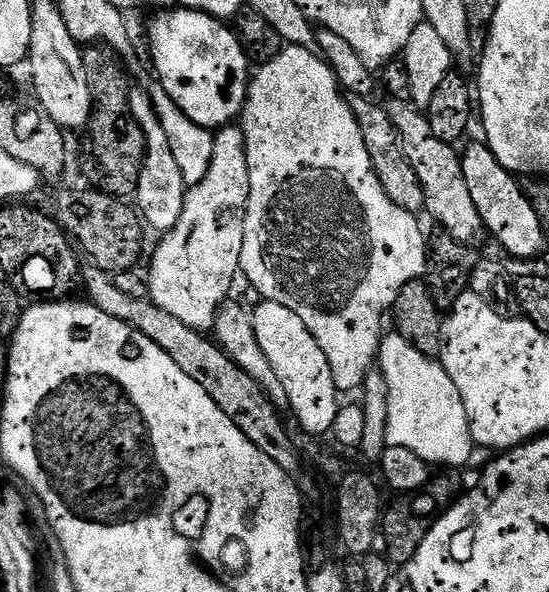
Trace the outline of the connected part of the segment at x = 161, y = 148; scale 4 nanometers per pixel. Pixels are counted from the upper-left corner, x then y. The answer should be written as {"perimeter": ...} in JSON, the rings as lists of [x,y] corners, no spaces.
{"perimeter":[[[132,99],[131,116],[138,122],[143,136],[147,139],[147,162],[141,170],[141,182],[134,195],[134,199],[139,200],[137,211],[150,231],[152,228],[153,231],[159,232],[158,234],[166,234],[173,230],[173,226],[177,226],[181,218],[183,199],[187,197],[189,188],[183,182],[181,169],[177,166],[177,158],[173,156],[169,138],[165,138],[165,130],[157,118],[150,99]]]}

